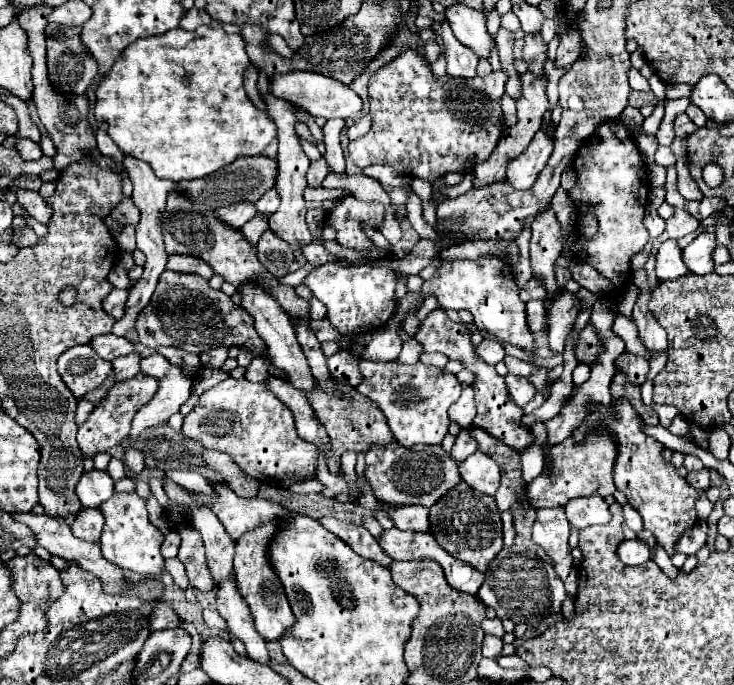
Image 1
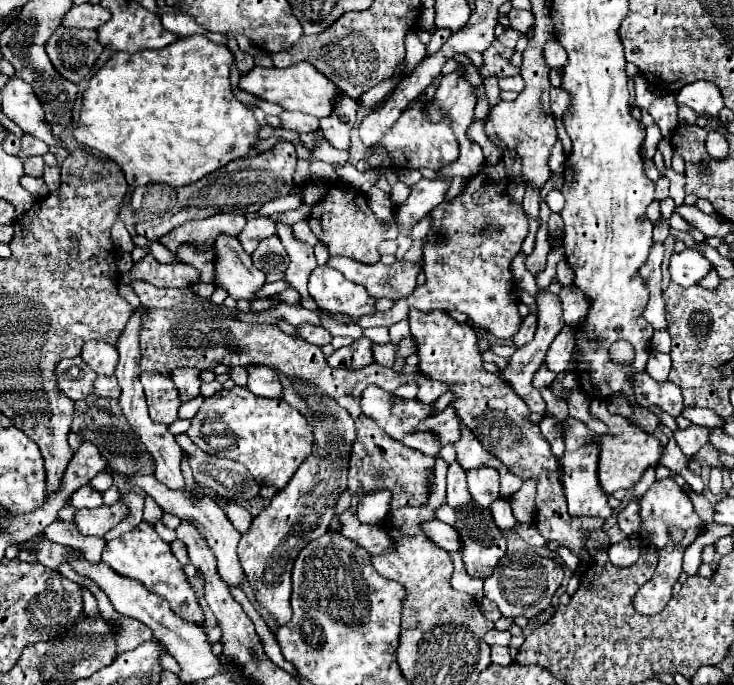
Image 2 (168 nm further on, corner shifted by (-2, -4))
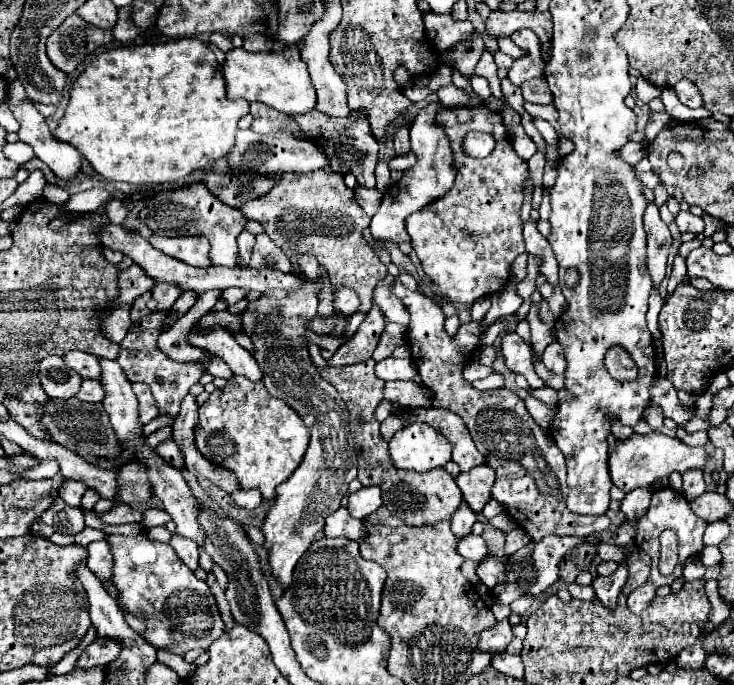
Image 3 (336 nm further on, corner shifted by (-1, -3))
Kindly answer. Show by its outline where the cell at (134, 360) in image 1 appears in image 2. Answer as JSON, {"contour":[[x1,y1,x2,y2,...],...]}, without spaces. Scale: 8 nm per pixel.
{"contour":[[98,376,92,384,92,392,100,398,118,398,120,388,116,384,116,376]]}

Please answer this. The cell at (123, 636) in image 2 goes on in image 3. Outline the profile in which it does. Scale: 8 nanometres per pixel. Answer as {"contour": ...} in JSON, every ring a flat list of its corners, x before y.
{"contour":[[95,639,79,657,77,667,89,669,97,665,107,665,111,663,111,659,115,659,115,655,119,655,119,643,111,643,109,639]]}

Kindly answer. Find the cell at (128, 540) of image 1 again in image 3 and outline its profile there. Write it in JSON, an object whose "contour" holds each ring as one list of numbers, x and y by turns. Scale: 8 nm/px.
{"contour":[[145,533,131,537,109,535,107,543,113,555,111,581,121,593,123,607,147,623,143,637,151,645,185,655,195,647,209,649,209,645,225,633,225,625,207,583,197,579,167,543,151,541]]}

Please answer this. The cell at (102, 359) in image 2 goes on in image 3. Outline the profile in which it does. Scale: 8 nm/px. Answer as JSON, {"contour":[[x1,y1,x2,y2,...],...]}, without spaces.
{"contour":[[69,351,65,357,67,367,77,371,83,379,99,379,101,367,99,367,99,357,93,353,85,351]]}

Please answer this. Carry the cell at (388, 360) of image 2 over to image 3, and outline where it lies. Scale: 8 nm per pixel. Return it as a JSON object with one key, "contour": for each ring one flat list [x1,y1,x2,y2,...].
{"contour":[[387,357,377,363,375,373,383,381,395,381,395,379,413,379,415,377,415,365,411,359,395,359]]}

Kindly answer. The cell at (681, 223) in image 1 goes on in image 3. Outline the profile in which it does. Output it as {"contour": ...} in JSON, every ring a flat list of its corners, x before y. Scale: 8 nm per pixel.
{"contour":[[677,253,675,255,675,259,673,259,673,269,671,269,671,275,669,275,669,285,667,285,667,293,671,293,681,281,683,281,683,277,687,275,687,271,685,271,685,259]]}

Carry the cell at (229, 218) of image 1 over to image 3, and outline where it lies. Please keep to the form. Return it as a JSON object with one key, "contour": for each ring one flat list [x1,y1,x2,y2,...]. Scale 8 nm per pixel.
{"contour":[[151,235,149,241,153,243,155,249,177,257,179,261,185,261,195,267,209,267,209,243,201,235,191,235,191,237,161,237,161,235]]}

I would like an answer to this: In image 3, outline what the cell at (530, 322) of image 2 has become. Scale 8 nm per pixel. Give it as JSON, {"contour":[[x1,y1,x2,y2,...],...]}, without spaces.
{"contour":[[507,333,503,337,503,357,505,357,505,365,515,371,515,373,521,373,529,385,533,389,537,387,545,387,543,379,537,377,535,369,533,369,533,363,531,363,531,343,521,339,517,333]]}

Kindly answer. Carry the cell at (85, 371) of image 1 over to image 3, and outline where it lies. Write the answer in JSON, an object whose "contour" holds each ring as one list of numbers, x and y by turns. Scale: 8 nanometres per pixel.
{"contour":[[45,357,39,363,39,379,43,391,53,399,71,399,77,395,81,385,81,375,71,371,63,357]]}

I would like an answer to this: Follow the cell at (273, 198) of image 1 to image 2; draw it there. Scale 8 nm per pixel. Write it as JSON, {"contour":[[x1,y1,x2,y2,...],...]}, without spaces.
{"contour":[[260,218,260,220,248,220,244,230,238,234,238,240,242,244,242,248,252,254,258,248,258,242,262,238,268,238,276,234,276,224,270,222,268,218]]}

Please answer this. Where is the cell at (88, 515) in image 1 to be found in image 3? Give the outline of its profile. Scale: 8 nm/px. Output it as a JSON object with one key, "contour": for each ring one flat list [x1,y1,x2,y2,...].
{"contour":[[115,503,109,511,101,513,101,521,105,525,121,525,121,523,139,523,141,511,135,511,133,507,123,507,123,503]]}

